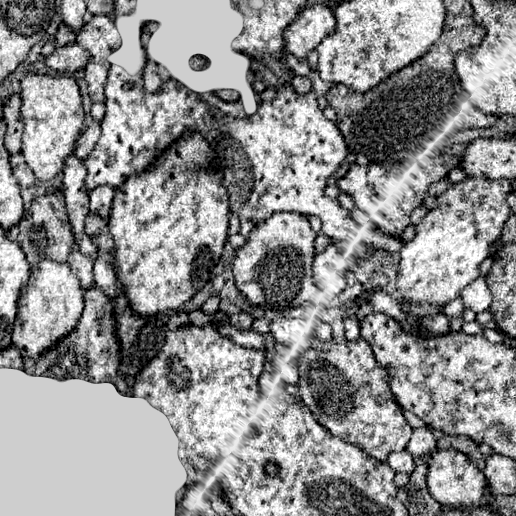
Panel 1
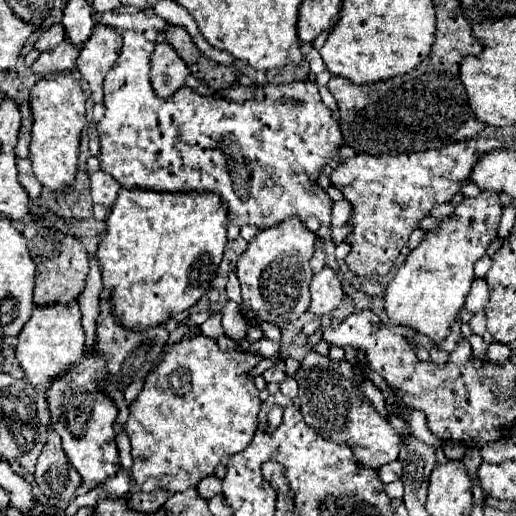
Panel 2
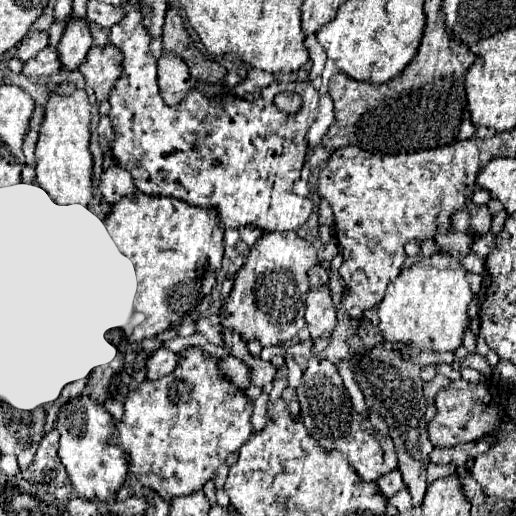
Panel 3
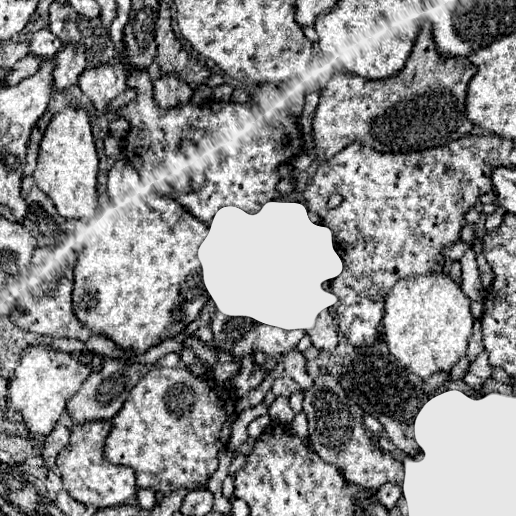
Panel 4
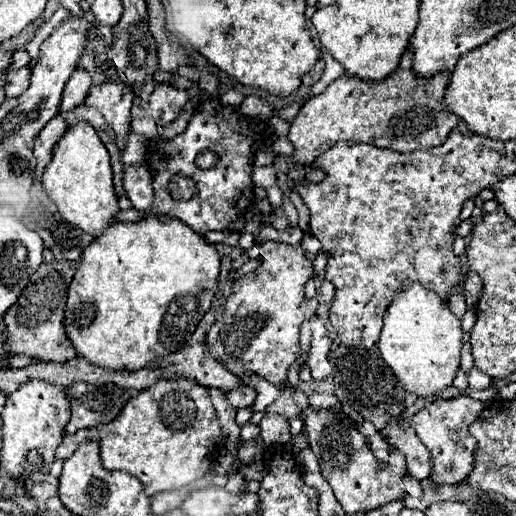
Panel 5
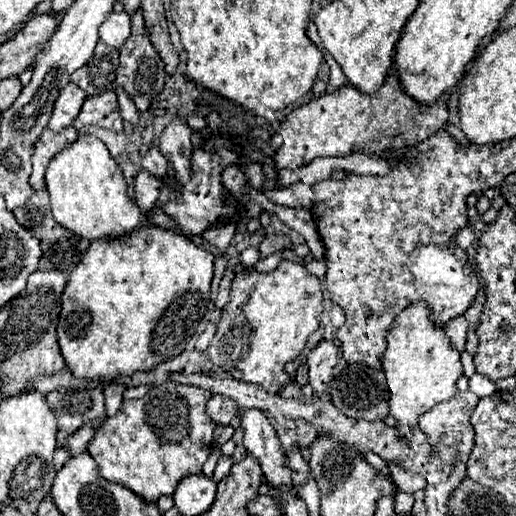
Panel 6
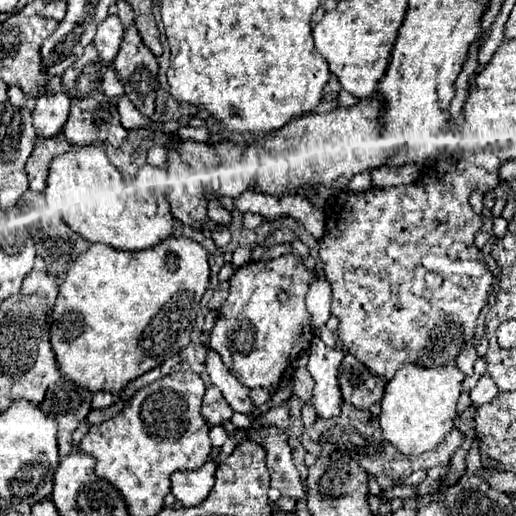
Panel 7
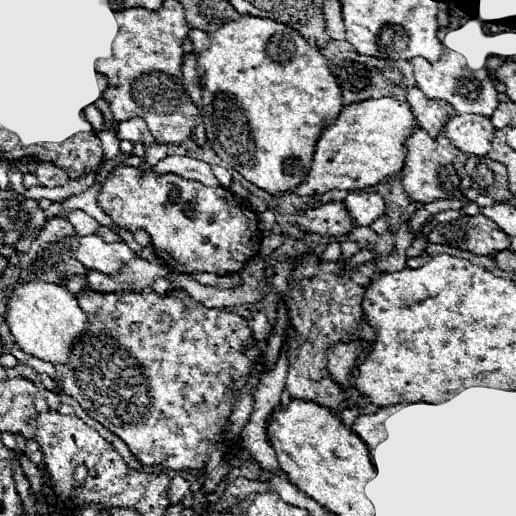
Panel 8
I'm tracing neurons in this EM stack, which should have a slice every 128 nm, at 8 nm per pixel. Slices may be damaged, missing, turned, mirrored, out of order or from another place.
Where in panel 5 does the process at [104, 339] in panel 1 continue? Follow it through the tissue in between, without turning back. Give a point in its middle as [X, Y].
[86, 488]

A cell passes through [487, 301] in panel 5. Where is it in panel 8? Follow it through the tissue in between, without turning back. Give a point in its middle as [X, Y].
[65, 442]

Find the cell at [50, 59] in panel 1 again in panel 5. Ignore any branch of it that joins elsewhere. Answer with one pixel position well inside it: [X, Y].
[17, 83]

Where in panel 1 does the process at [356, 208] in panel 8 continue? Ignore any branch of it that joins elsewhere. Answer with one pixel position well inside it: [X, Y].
[101, 199]

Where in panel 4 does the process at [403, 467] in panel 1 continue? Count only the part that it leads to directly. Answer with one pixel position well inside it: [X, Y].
[389, 495]

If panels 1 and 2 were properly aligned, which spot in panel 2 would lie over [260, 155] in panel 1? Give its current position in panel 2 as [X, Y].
[262, 152]

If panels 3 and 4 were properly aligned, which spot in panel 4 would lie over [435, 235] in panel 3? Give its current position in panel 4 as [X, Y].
[438, 233]

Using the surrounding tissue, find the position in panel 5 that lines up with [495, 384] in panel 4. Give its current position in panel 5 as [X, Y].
[488, 380]

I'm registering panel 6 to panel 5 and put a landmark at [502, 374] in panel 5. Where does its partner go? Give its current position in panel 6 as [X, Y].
[503, 374]

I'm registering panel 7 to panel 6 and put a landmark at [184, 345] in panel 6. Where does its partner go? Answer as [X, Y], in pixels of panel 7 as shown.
[186, 338]

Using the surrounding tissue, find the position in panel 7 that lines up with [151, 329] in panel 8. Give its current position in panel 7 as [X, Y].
[374, 322]

